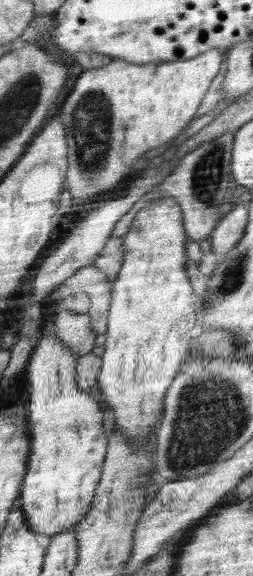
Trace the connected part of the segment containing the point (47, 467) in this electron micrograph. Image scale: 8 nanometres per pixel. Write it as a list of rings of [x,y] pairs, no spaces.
[[[45,321],[44,328],[42,330],[42,337],[38,341],[37,345],[34,347],[34,351],[29,358],[25,375],[29,381],[28,386],[28,410],[31,411],[31,454],[28,458],[28,471],[27,477],[23,481],[23,491],[24,493],[20,494],[20,503],[23,512],[26,514],[27,524],[30,526],[31,530],[34,533],[40,533],[41,536],[50,539],[53,535],[57,533],[62,533],[63,531],[68,531],[71,527],[77,527],[77,523],[83,521],[83,517],[87,515],[91,504],[93,503],[95,497],[95,490],[98,488],[98,479],[102,479],[102,461],[104,461],[104,453],[106,452],[106,429],[104,429],[104,409],[100,403],[96,403],[88,392],[84,392],[79,389],[78,381],[75,380],[76,375],[76,364],[78,361],[79,355],[74,355],[71,351],[71,348],[68,347],[65,343],[62,343],[57,339],[55,333],[53,333],[53,323],[52,321]]]

